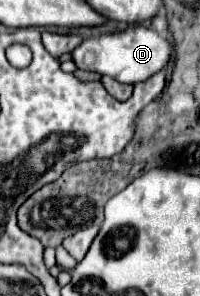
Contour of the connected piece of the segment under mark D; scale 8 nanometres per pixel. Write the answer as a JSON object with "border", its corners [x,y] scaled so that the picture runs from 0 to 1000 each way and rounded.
{"border":[[[680,84],[580,111],[520,111],[490,125],[420,132],[360,179],[360,206],[410,240],[470,240],[500,253],[550,253],[600,280],[690,280],[730,274],[800,233],[820,233],[860,186],[860,152],[830,125],[790,118],[770,98]]]}

